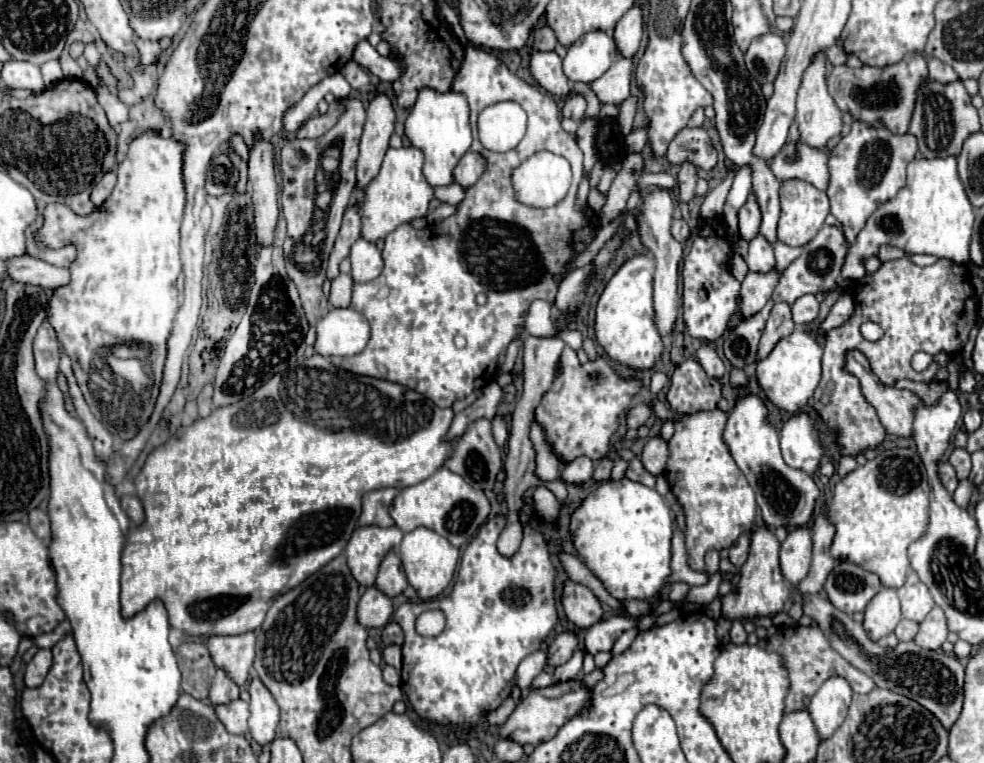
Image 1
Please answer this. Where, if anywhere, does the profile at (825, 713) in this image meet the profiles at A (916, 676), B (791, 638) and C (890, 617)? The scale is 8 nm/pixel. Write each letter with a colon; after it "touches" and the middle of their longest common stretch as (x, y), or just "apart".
A: apart
B: touches (825, 681)
C: apart

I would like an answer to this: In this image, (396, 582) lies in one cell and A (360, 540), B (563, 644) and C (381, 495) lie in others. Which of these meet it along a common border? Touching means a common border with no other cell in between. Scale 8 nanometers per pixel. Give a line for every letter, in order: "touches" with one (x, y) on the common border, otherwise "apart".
A: touches (380, 564)
B: apart
C: apart

